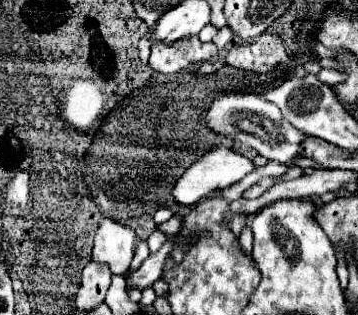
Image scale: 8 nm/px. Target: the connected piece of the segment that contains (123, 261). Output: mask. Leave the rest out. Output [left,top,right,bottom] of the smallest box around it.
[93,219,139,275]

